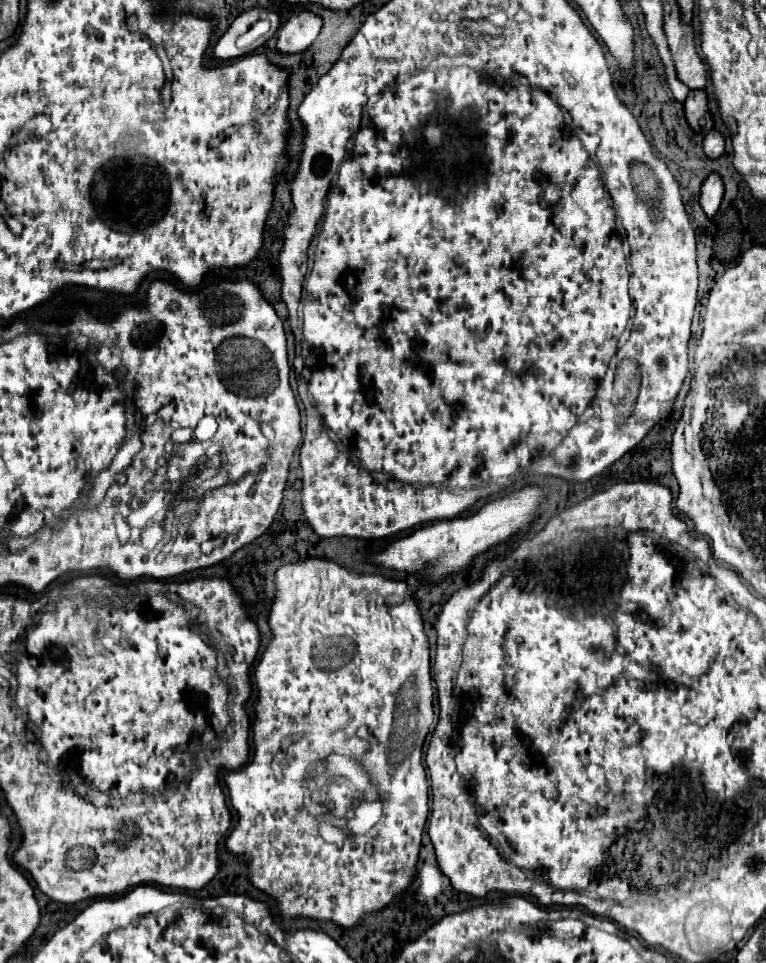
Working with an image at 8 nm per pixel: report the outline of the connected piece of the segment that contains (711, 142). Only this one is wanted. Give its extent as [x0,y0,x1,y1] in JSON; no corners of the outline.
[703,129,725,159]

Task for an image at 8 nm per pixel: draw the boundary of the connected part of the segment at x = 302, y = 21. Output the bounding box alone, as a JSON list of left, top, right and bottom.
[277,11,321,55]

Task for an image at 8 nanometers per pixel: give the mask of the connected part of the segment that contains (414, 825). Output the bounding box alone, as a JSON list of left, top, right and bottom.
[221,559,435,930]

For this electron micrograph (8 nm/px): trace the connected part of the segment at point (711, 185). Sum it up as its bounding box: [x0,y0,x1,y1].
[699,173,723,219]

